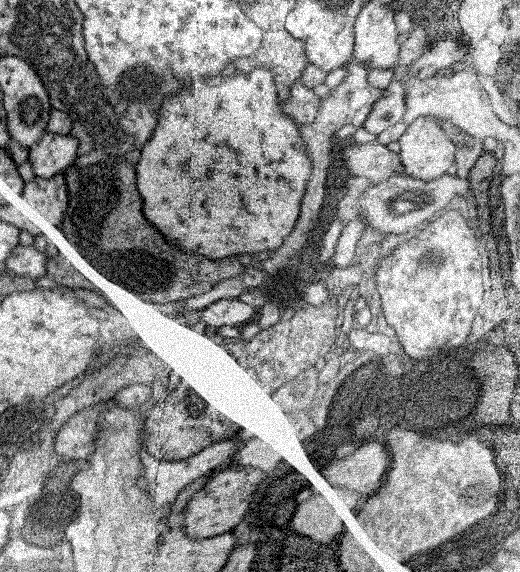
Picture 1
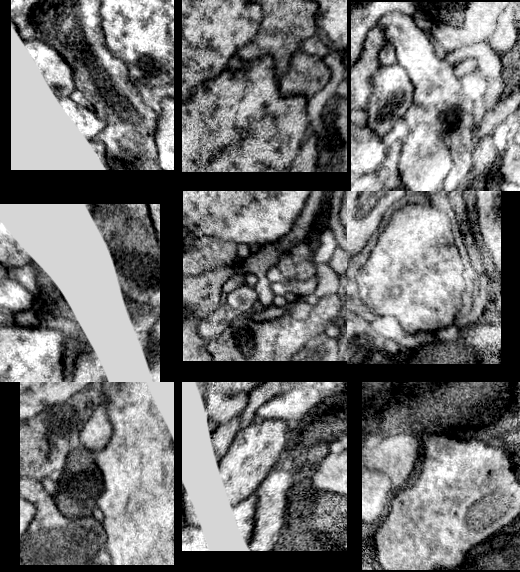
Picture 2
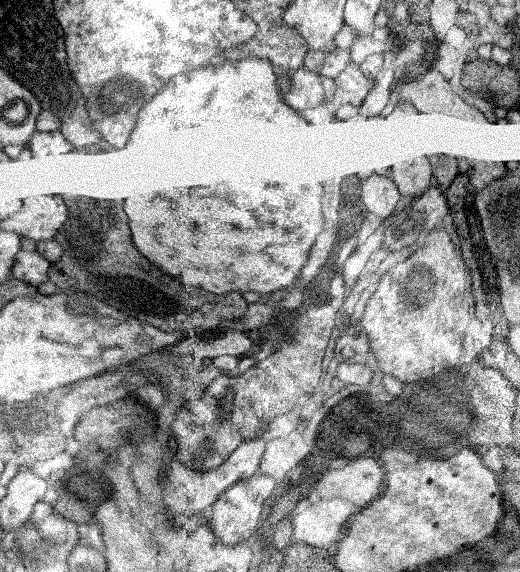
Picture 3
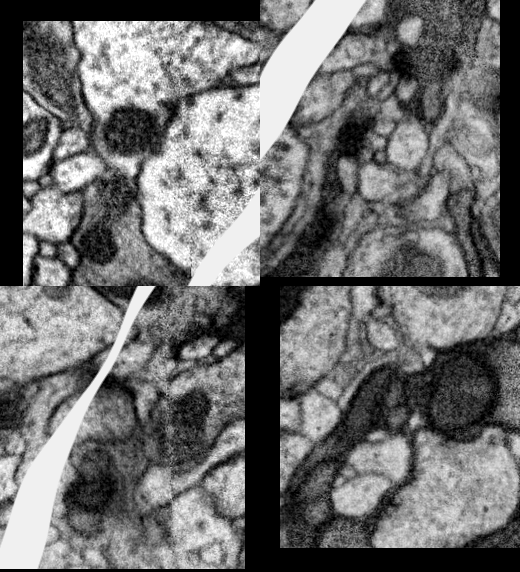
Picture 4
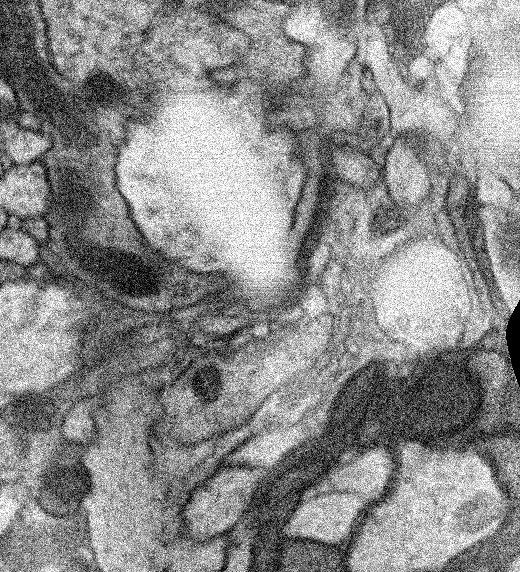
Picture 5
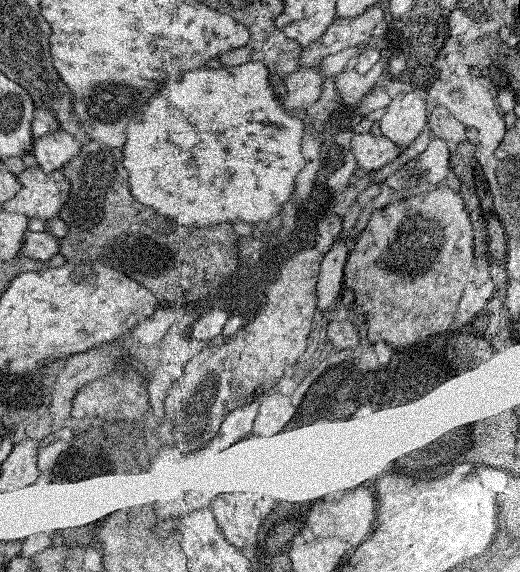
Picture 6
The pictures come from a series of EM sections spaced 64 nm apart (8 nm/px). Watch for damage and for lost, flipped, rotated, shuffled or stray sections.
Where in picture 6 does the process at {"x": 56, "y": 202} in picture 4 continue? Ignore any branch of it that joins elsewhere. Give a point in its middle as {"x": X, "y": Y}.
{"x": 43, "y": 195}

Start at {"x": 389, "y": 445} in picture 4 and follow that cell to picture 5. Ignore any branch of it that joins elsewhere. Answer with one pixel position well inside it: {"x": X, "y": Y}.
{"x": 369, "y": 476}

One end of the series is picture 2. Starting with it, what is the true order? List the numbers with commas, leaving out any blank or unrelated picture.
2, 5, 1, 3, 6, 4

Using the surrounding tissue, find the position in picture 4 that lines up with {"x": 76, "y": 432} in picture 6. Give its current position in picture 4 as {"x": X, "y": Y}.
{"x": 75, "y": 458}

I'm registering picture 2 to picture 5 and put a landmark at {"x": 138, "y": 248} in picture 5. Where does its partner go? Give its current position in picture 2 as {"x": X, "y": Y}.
{"x": 155, "y": 245}

